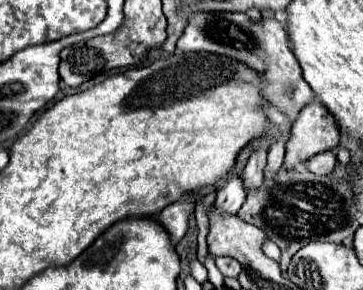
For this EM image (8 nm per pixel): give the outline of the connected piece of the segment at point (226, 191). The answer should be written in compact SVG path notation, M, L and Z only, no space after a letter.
M228 178L228 182L216 192L214 208L220 214L236 214L246 200L246 190L242 186L242 178Z

